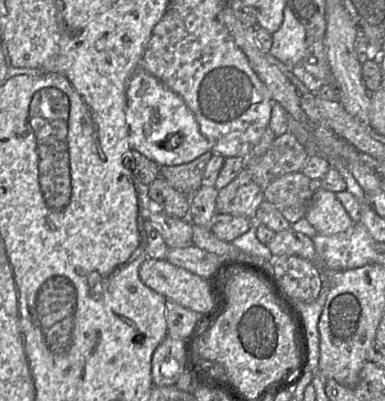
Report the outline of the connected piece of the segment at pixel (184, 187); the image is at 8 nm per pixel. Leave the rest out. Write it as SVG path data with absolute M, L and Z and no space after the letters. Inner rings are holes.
M213 152L180 165L161 166L160 176L186 196L192 196L203 185L203 174Z

